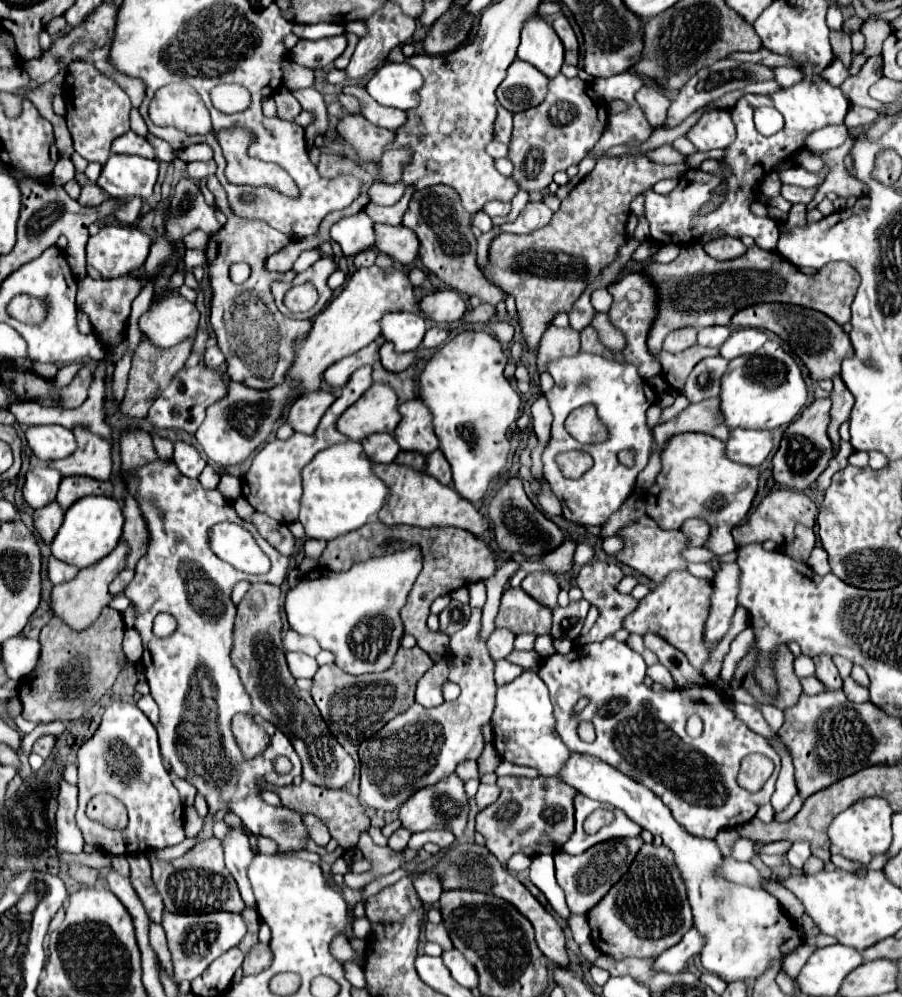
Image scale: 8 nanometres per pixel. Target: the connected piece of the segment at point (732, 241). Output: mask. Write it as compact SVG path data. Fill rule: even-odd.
M725 236L719 240L707 242L707 244L703 244L703 248L715 260L731 260L731 258L741 256L747 250L747 246L739 238L733 238L733 236Z

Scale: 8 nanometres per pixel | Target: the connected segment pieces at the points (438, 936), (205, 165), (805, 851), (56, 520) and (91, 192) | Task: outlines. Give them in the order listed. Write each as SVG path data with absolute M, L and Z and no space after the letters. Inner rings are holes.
M425 922L425 924L423 924L423 928L425 928L425 938L427 938L427 940L437 942L443 950L451 950L451 948L453 948L453 944L451 944L451 939L449 937L449 932L447 932L447 928L445 928L443 924Z
M207 160L207 162L189 162L187 164L187 176L193 180L203 180L211 174L215 174L217 164L215 160Z
M793 842L793 846L787 852L787 860L793 868L801 868L809 856L811 856L811 848L807 842Z
M53 500L51 504L47 504L45 508L35 510L35 514L33 514L35 528L37 528L39 536L41 536L47 544L55 538L59 526L61 526L61 522L63 522L63 516L65 516L65 510L63 510L63 508L59 506L59 502L55 502L55 500Z
M87 184L81 188L81 196L77 198L77 202L81 206L99 206L105 202L105 190L99 188L97 184Z

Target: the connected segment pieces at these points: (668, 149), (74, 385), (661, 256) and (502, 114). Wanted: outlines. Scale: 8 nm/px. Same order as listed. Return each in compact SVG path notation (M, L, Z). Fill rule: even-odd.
M661 146L653 152L649 152L647 158L657 164L687 164L687 156L681 154L679 150L675 150L673 146Z
M87 366L81 368L75 374L75 378L71 380L71 384L61 390L63 408L77 408L77 406L81 406L87 400L87 396L89 396L91 382L93 382L93 372Z
M667 244L667 246L661 246L653 256L651 260L657 260L657 262L671 262L679 256L679 246L677 244Z
M499 106L497 110L497 120L495 120L495 140L503 142L503 144L509 144L511 140L511 132L513 132L513 114L505 108Z

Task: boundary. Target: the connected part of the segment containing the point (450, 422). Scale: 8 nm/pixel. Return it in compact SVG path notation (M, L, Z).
M463 330L435 352L419 378L419 398L429 406L433 414L439 448L445 452L445 458L449 460L453 470L453 486L469 502L479 502L485 496L491 480L503 472L511 450L507 434L513 422L519 418L521 394L503 376L505 364L507 356L501 344L489 332Z

